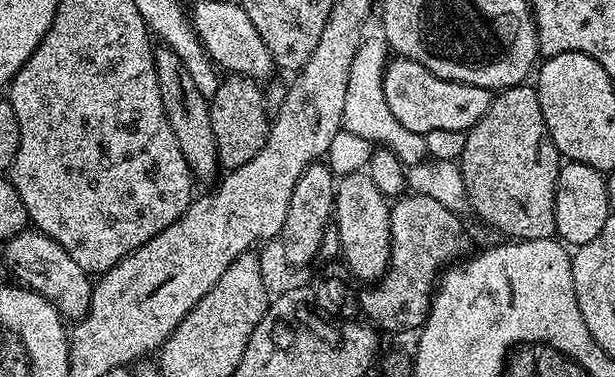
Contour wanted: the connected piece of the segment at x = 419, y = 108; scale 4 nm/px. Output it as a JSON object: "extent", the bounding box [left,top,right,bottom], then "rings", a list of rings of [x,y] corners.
{"extent":[383,56,494,134],"rings":[[[400,56],[394,57],[385,68],[383,95],[399,124],[419,134],[432,132],[435,128],[455,128],[468,132],[494,100],[494,95],[488,90],[462,82],[448,82],[423,68],[423,64],[415,64],[415,60]]]}

